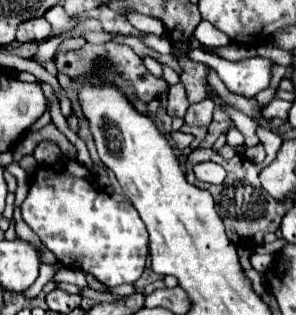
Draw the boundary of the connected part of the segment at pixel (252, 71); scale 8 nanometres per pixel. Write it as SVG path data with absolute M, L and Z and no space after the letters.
M191 49L187 56L192 61L206 63L207 66L216 69L220 79L226 83L226 87L232 93L240 93L246 97L254 97L258 91L266 89L272 79L274 61L266 57L250 57L230 63L212 53L204 53L201 49Z

